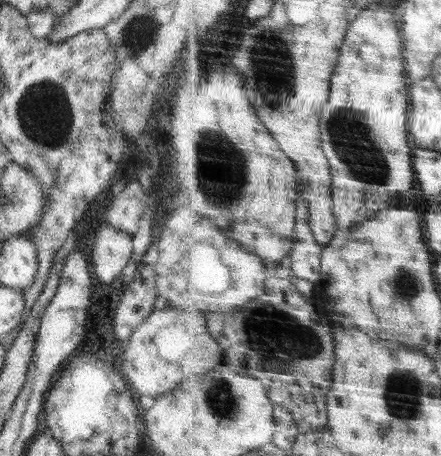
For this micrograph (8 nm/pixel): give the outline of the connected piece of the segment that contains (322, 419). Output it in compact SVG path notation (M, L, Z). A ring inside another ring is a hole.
M271 277L266 286L267 292L260 298L253 299L243 308L233 312L207 312L209 328L213 330L215 338L227 348L227 360L235 370L251 372L251 376L265 382L269 386L269 394L277 405L283 405L291 414L303 432L321 430L329 424L329 408L327 408L327 394L333 386L333 374L337 364L335 354L335 338L333 329L325 320L317 320L317 310L309 306L309 300L297 290L293 280L282 280Z

